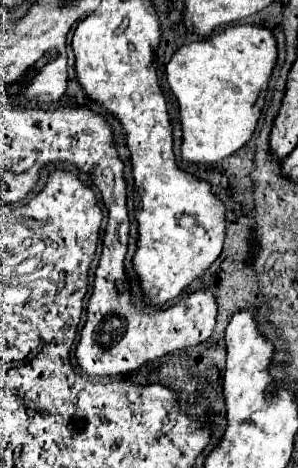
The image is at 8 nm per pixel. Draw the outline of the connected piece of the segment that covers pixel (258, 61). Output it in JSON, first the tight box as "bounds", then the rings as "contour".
{"bounds":[166,25,276,161],"contour":[[[232,25],[218,35],[184,45],[174,53],[166,65],[166,79],[180,105],[184,161],[220,161],[250,141],[264,107],[276,59],[276,37],[258,25]]]}

